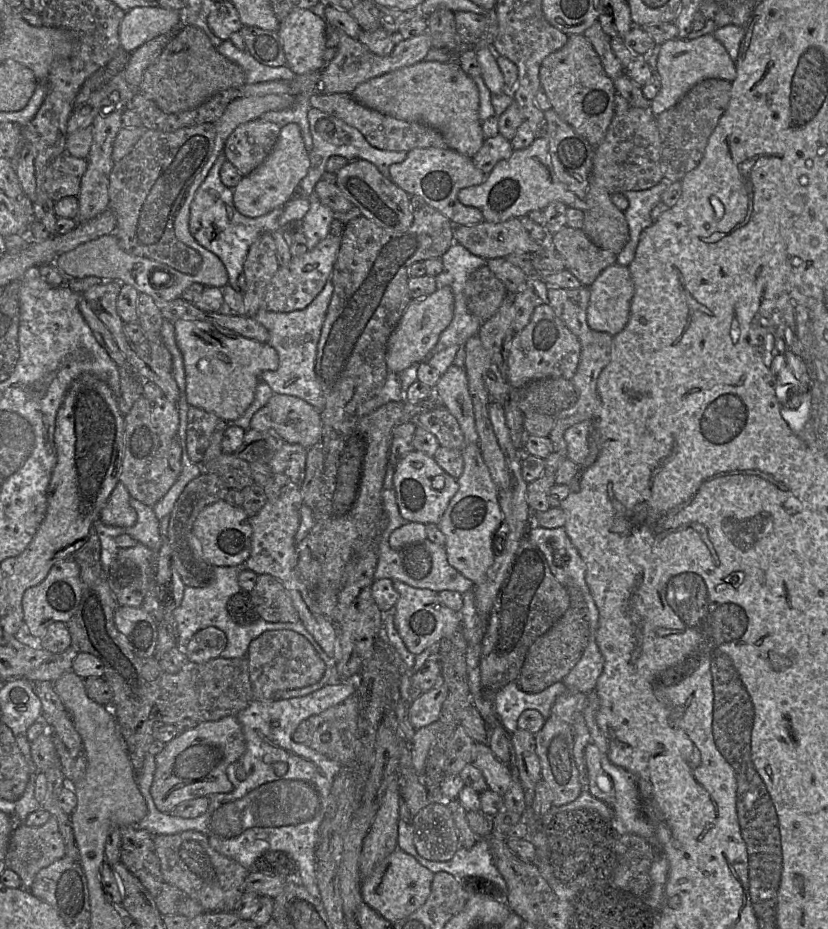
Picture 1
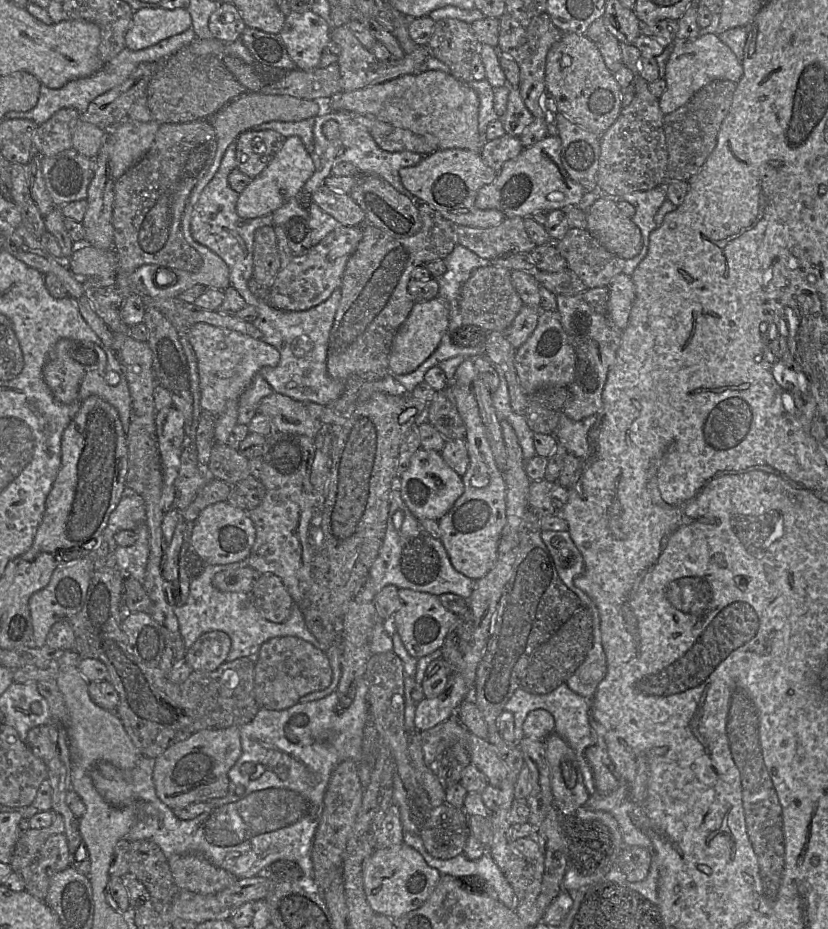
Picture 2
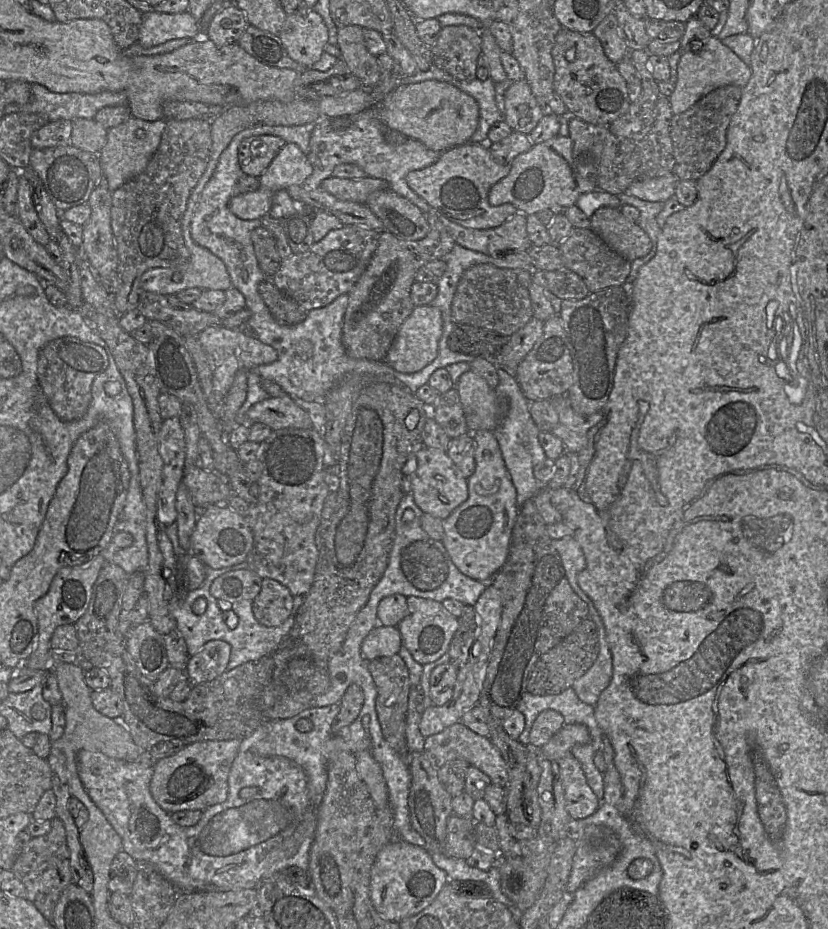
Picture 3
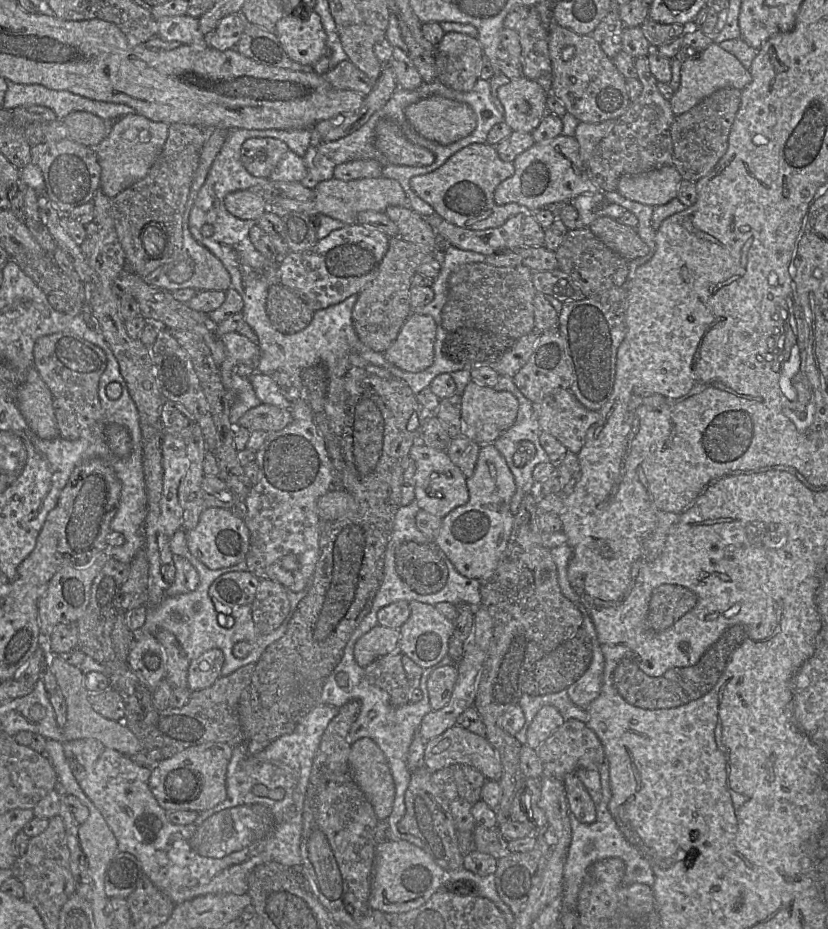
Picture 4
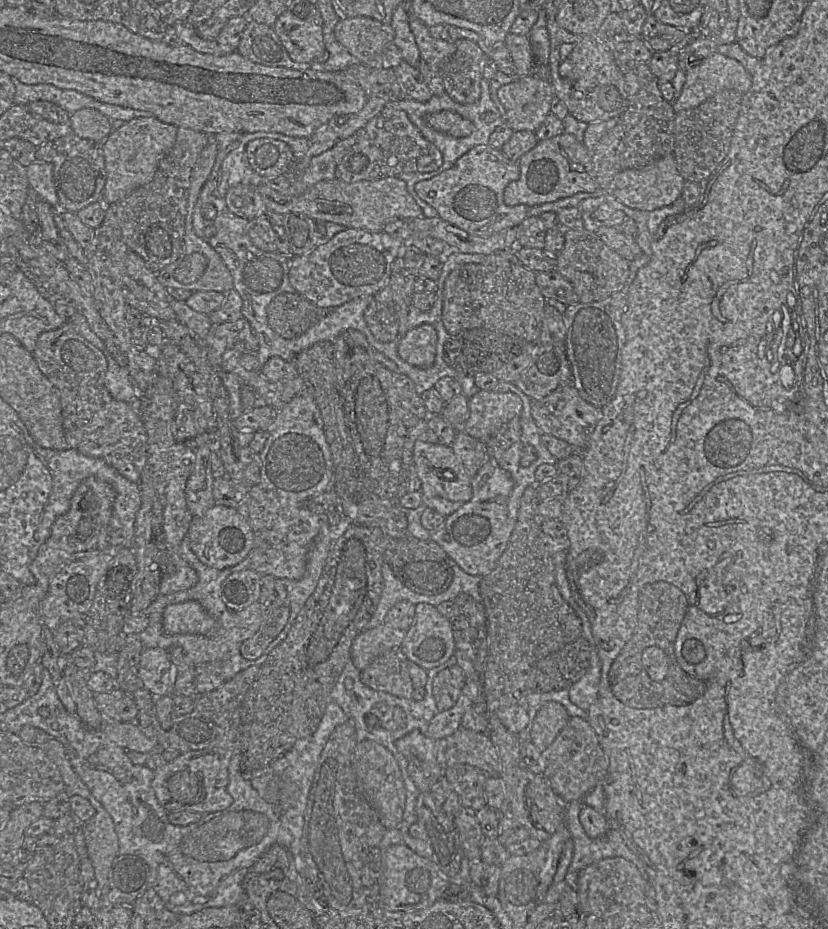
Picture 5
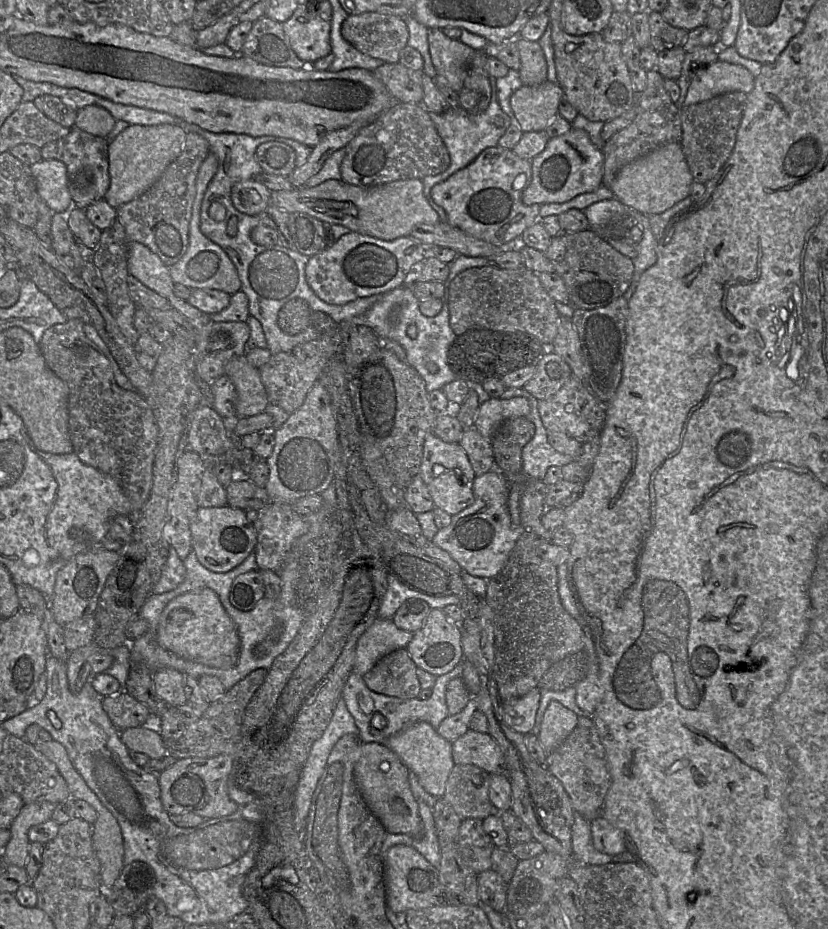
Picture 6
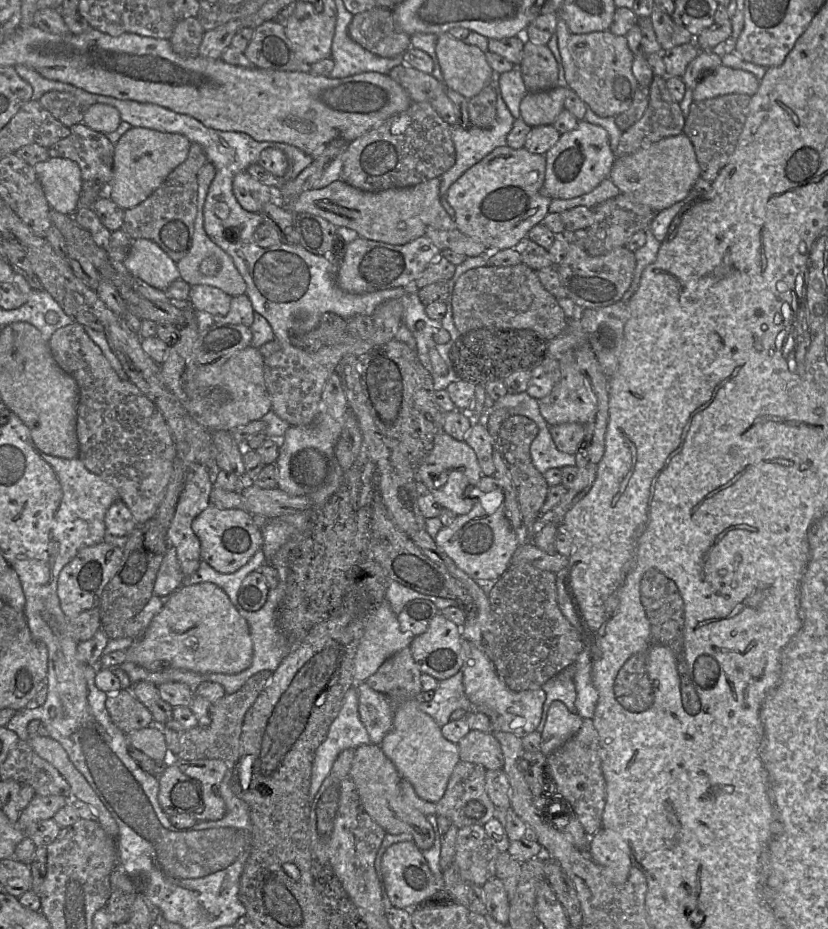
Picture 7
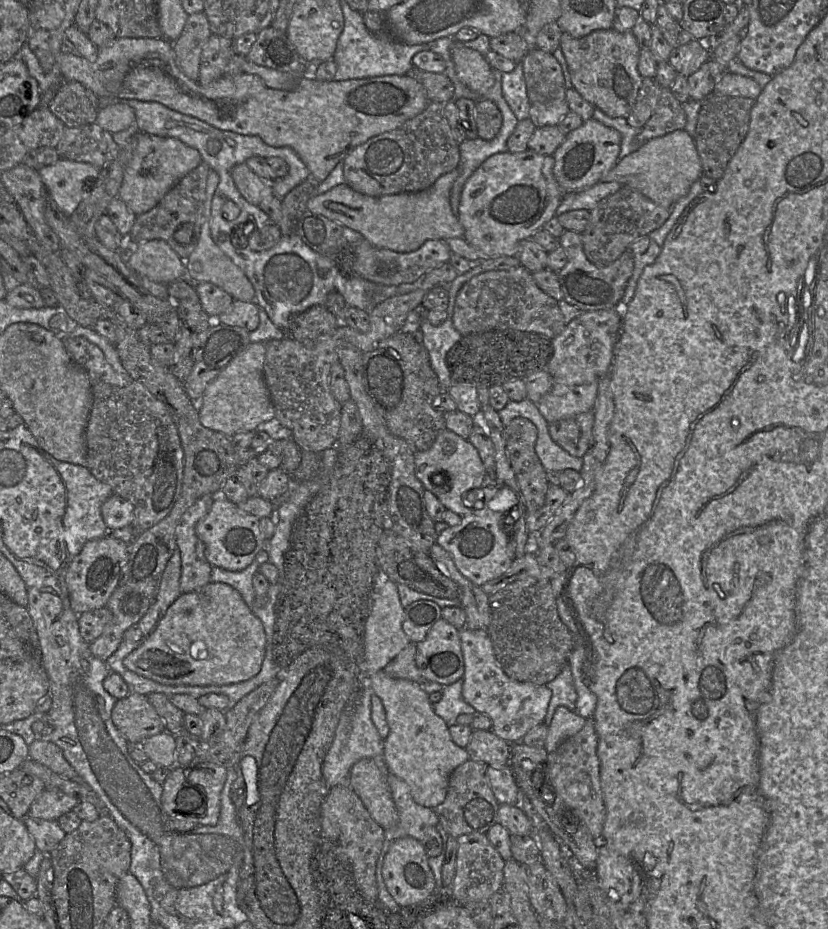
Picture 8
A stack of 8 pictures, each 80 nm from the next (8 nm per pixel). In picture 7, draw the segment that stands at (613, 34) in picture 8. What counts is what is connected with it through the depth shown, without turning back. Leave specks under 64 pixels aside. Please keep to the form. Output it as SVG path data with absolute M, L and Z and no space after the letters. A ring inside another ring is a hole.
M561 11L557 13L557 18L556 35L568 87L600 117L615 118L627 111L639 85L632 71L634 55L626 36L615 35L609 30L573 34Z

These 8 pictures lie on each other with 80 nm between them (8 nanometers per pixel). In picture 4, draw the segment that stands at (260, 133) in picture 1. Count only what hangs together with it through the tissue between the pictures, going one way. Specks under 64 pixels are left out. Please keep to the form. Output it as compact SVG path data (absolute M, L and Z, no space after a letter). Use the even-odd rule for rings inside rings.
M249 138L241 147L241 161L251 175L269 179L278 162L288 150L287 144L279 139Z

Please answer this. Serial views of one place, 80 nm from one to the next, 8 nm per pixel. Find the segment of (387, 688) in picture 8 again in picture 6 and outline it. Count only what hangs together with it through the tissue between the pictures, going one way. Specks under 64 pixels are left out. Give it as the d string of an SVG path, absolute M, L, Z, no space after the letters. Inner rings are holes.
M427 722L414 723L391 736L386 745L400 757L410 771L418 776L420 784L429 794L436 798L444 796L447 779L455 766L452 743L439 735L432 725Z

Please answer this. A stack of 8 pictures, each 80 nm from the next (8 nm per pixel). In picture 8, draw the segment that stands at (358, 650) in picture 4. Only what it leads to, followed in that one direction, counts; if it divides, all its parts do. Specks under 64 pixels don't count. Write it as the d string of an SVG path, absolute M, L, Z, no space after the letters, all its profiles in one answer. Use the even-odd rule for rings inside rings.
M381 570L378 573L378 575L375 577L375 585L371 594L371 611L370 614L366 620L365 623L365 628L364 628L364 647L365 647L365 674L360 674L360 675L372 675L373 673L383 670L384 667L392 660L395 658L395 656L401 652L410 642L409 638L405 634L402 628L403 620L404 620L404 607L401 604L399 594L398 594L398 589L397 589L397 584L393 581L391 581Z

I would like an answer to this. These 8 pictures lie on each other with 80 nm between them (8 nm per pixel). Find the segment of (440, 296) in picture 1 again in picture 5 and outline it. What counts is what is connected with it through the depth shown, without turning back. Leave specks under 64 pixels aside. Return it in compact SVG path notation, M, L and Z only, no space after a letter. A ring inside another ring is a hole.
M430 324L419 325L407 331L398 340L397 351L410 365L428 368L435 360L437 332Z

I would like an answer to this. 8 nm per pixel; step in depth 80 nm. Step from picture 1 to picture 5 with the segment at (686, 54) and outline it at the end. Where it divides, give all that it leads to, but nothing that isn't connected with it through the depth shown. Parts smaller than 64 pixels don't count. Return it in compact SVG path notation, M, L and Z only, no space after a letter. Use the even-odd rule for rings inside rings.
M717 51L704 58L699 65L686 72L682 91L673 102L676 113L696 107L723 90L736 90L744 94L752 84L751 74L740 62Z

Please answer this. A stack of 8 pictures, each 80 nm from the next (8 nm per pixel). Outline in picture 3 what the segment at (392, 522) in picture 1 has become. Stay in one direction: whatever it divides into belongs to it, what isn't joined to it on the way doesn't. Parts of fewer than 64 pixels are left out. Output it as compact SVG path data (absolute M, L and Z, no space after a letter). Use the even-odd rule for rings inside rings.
M412 493L403 494L395 516L395 536L385 572L371 591L365 606L378 609L379 602L387 596L402 594L405 597L417 596L442 602L447 598L455 599L465 605L474 606L486 583L464 575L451 560L441 540L433 540L421 527L420 518L424 512L416 504ZM406 509L414 512L414 519L405 522L402 517Z

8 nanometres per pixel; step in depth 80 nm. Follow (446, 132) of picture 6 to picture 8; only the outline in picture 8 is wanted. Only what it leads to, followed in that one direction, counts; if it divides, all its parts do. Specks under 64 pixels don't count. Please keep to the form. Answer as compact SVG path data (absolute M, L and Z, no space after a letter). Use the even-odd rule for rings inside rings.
M493 68L492 71L495 83L483 94L473 92L459 81L454 83L454 100L458 98L467 98L475 102L491 100L497 105L503 117L501 129L493 139L468 138L459 143L460 160L457 166L458 175L464 174L464 177L467 177L467 179L491 155L508 151L507 140L519 122L503 97L503 73Z

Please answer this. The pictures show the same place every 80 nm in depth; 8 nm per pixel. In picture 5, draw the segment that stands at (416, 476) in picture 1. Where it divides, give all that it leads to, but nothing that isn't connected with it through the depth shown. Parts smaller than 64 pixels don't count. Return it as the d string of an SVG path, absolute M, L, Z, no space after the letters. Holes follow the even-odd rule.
M418 438L414 446L414 466L421 481L423 504L448 517L472 498L471 477L451 446L433 444Z

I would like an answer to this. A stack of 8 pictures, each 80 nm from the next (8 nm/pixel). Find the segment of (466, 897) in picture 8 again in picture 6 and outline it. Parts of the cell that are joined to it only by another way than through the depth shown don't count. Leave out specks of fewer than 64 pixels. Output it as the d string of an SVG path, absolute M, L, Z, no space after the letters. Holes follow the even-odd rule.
M462 820L457 835L457 846L463 862L476 874L492 869L491 854L496 846L485 833L481 820Z

